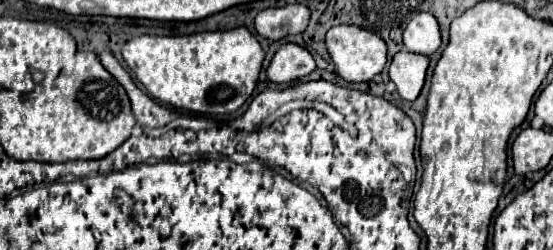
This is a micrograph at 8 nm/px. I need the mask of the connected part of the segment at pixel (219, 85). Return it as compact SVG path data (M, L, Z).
M238 26L190 36L138 36L124 44L122 58L154 98L196 114L228 114L250 98L264 50L246 26Z

